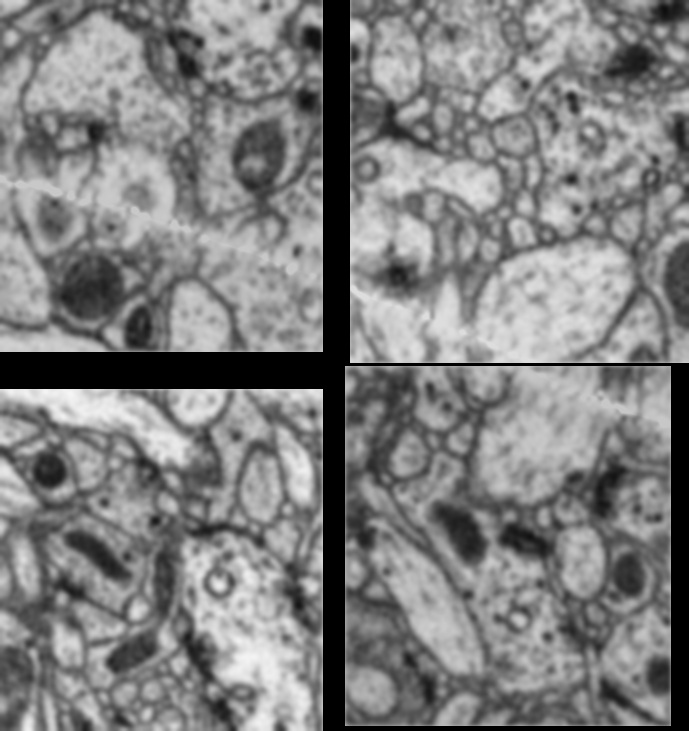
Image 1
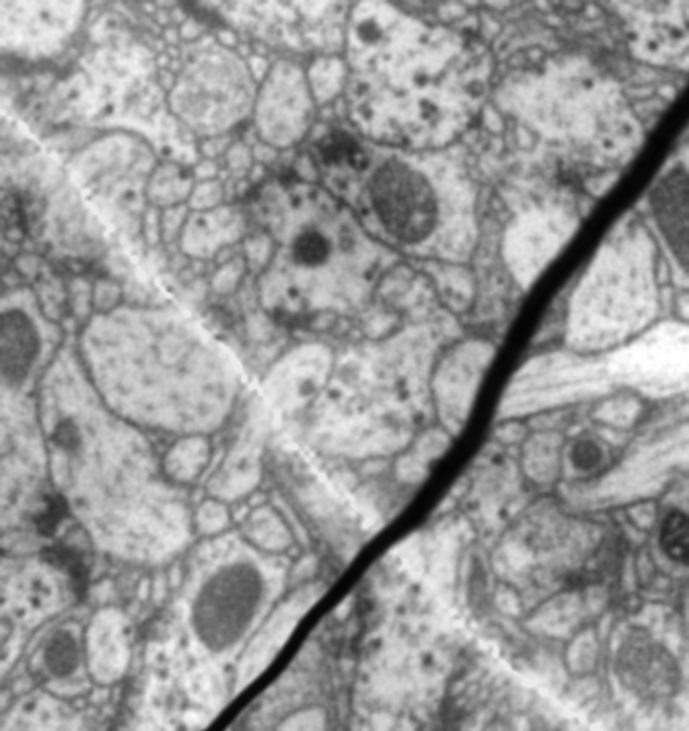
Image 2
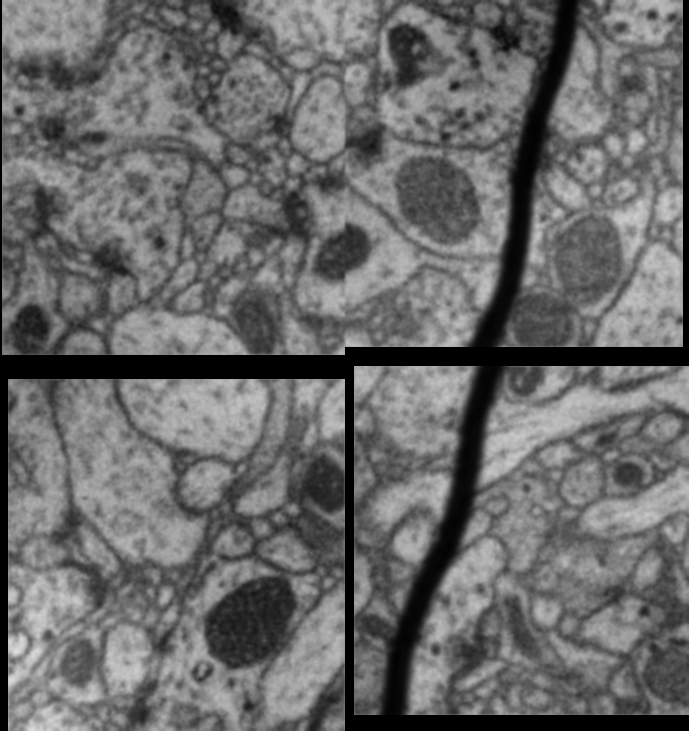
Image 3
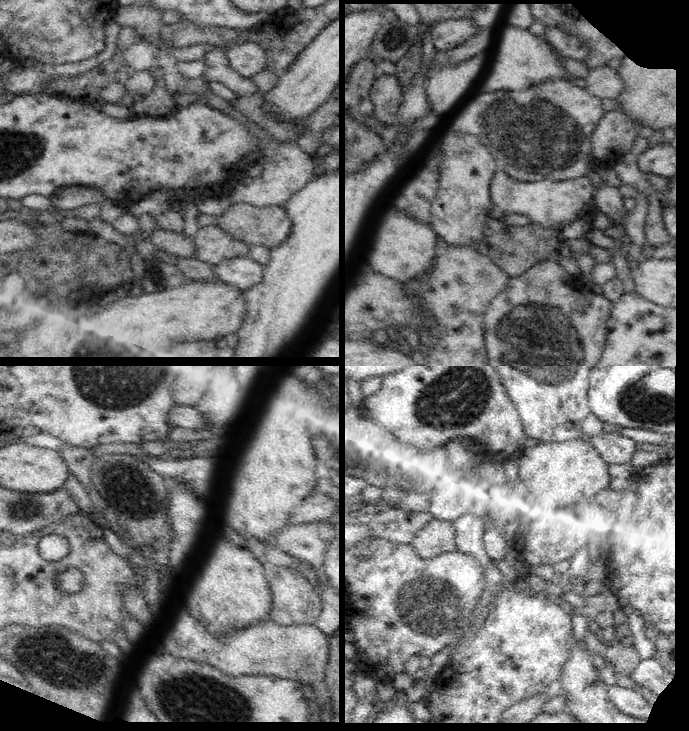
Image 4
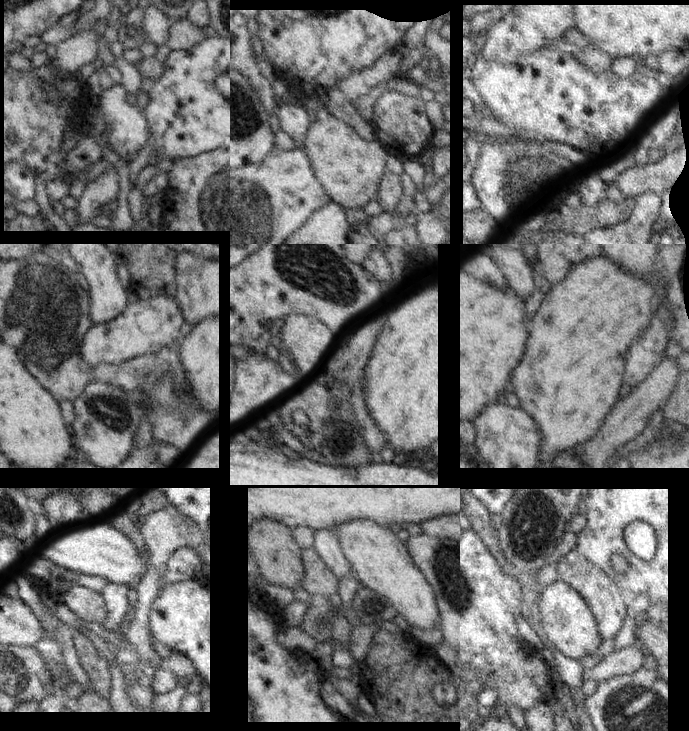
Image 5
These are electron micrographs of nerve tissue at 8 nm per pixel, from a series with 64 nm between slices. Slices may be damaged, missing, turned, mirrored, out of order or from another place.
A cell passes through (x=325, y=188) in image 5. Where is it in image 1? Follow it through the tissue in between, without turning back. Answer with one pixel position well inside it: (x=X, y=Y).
(x=394, y=61)

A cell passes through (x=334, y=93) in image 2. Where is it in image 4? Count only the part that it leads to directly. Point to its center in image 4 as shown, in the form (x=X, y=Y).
(x=617, y=447)

